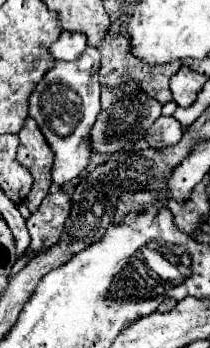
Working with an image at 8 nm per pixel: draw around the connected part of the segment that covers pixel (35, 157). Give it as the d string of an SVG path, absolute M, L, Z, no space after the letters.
M33 118L25 120L25 126L21 128L19 136L19 148L17 148L17 160L31 170L33 174L33 188L25 200L25 206L35 212L41 204L41 200L47 196L51 186L51 166L53 166L53 152L47 146L43 134L39 132L39 126Z

